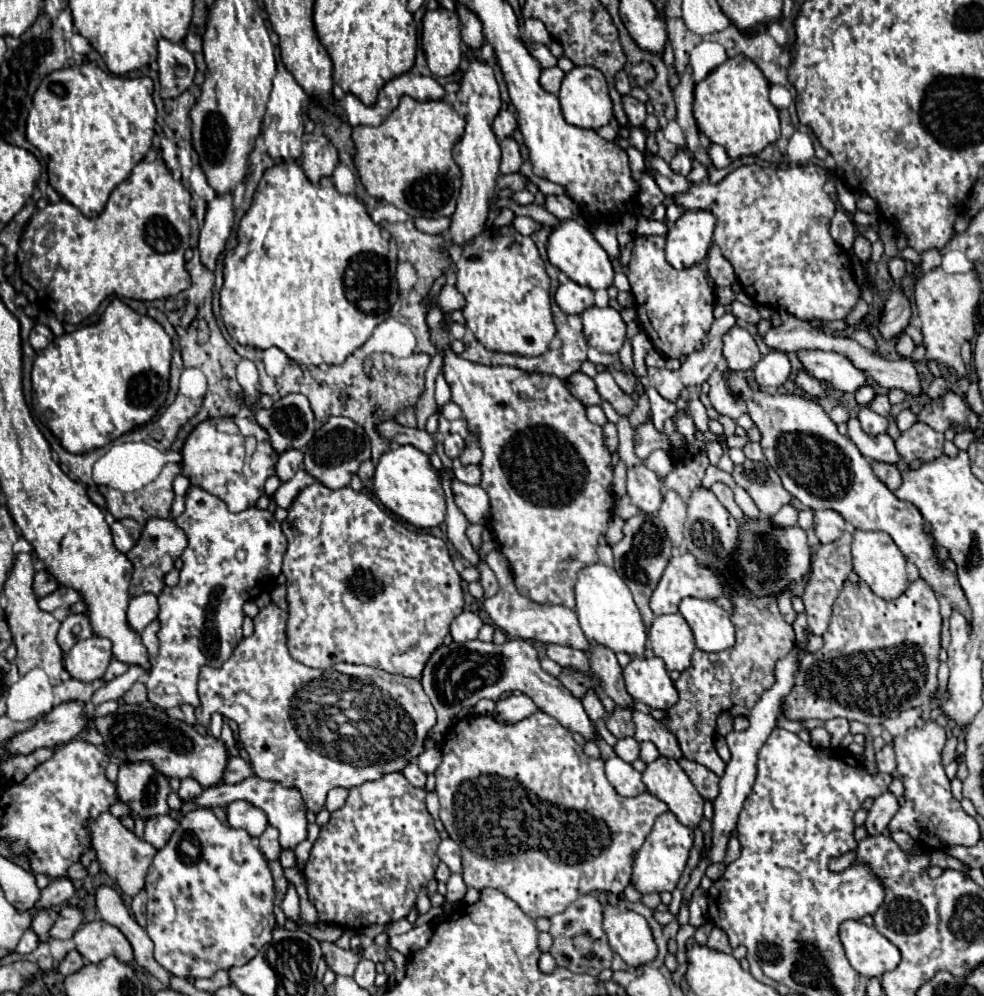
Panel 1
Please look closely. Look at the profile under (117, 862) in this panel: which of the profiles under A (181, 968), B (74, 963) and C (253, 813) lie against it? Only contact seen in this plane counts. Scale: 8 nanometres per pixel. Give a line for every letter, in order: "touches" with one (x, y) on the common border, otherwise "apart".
A: touches (147, 869)
B: apart
C: apart

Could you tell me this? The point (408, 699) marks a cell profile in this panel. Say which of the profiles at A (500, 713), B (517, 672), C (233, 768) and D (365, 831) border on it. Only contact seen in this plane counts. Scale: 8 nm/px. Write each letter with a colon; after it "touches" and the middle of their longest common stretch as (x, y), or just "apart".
A: apart
B: touches (431, 702)
C: touches (250, 764)
D: touches (375, 779)

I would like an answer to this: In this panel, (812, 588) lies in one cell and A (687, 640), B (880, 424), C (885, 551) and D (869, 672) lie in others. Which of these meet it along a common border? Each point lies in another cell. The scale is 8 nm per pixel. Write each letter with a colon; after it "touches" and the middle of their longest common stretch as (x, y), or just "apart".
A: apart
B: apart
C: touches (850, 550)
D: touches (832, 607)

